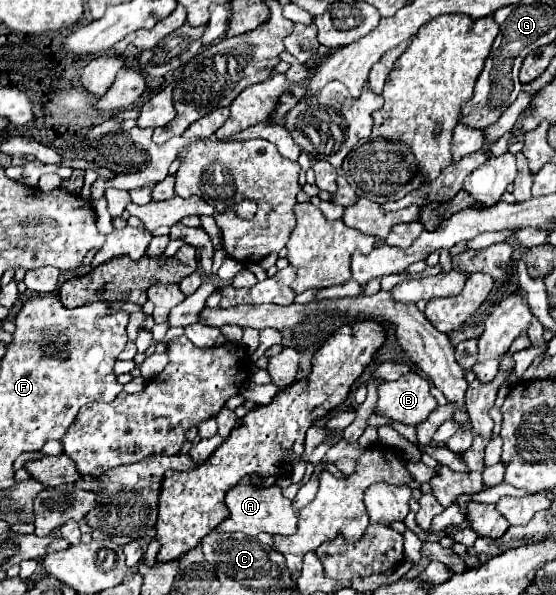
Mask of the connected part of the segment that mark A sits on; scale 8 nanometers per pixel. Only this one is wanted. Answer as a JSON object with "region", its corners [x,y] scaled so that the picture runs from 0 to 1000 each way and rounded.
{"region":[[[439,800],[428,817],[406,827],[406,850],[414,867],[388,887],[392,894],[439,894],[446,901],[460,901],[464,894],[482,897],[529,897],[536,881],[536,857],[529,854],[529,840],[507,834],[500,813],[489,817],[464,817],[450,810],[450,800]]]}

